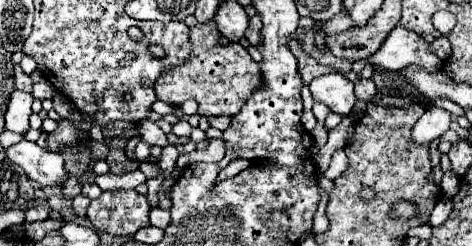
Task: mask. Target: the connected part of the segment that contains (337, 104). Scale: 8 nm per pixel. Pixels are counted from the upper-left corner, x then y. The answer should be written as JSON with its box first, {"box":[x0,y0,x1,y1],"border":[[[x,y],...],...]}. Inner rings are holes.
{"box":[310,72,356,116],"border":[[[330,72],[330,74],[314,78],[310,82],[310,92],[314,100],[324,102],[332,112],[338,112],[344,116],[352,112],[356,102],[354,84],[340,72]]]}

